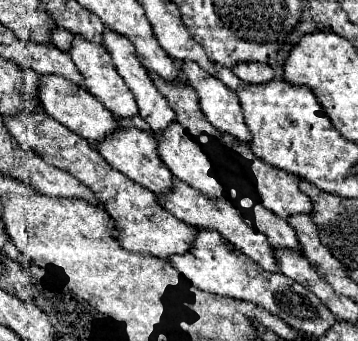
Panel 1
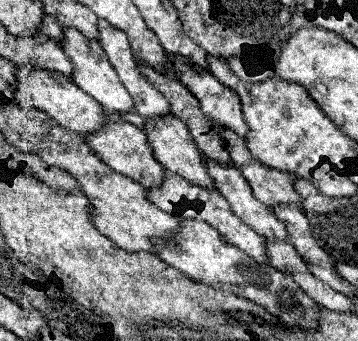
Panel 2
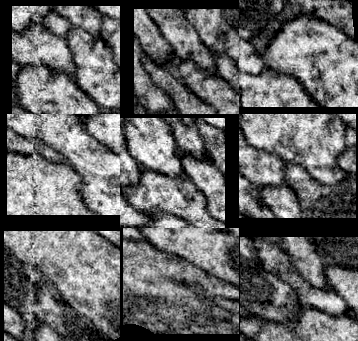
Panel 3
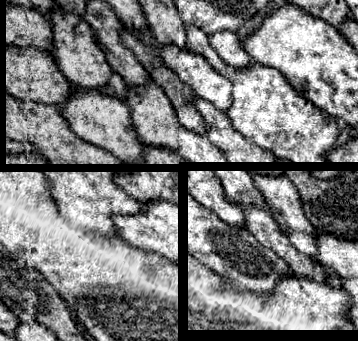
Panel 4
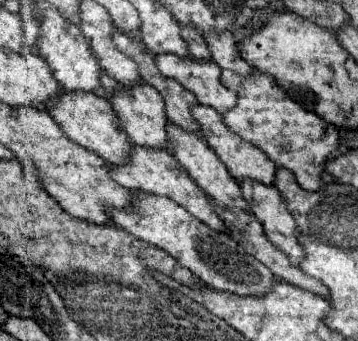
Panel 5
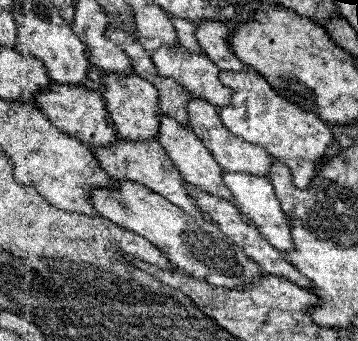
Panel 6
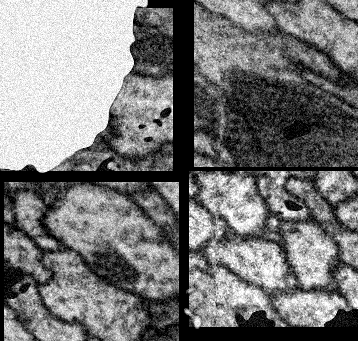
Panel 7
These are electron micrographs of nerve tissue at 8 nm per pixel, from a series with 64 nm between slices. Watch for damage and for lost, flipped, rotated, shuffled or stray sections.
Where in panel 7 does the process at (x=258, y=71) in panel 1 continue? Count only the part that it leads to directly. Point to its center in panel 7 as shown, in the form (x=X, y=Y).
(x=30, y=208)

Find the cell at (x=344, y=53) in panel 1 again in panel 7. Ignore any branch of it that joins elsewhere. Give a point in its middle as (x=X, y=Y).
(x=123, y=246)

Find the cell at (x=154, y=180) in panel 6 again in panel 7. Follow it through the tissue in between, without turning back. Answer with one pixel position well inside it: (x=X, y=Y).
(x=328, y=311)

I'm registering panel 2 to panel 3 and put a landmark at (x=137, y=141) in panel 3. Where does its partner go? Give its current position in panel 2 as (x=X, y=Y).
(x=151, y=137)

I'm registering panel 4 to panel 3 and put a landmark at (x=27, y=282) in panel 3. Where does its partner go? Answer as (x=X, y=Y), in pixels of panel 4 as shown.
(x=27, y=283)

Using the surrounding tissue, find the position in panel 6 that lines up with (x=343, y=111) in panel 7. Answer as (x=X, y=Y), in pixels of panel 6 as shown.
(x=150, y=285)

